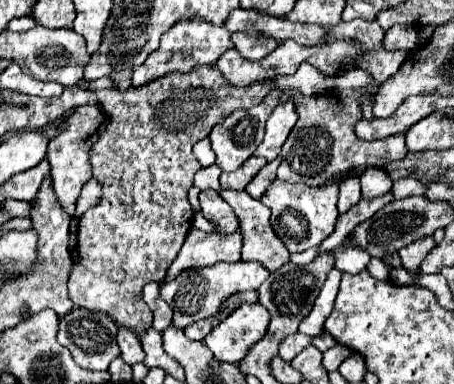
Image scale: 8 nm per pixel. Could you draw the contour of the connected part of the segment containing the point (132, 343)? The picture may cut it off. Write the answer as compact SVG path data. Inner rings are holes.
M119 327L116 340L120 347L121 357L126 363L134 365L134 363L144 361L144 349L133 330Z

